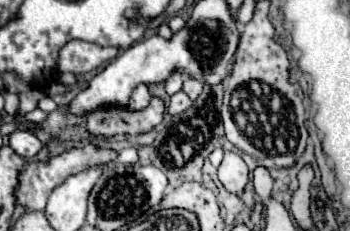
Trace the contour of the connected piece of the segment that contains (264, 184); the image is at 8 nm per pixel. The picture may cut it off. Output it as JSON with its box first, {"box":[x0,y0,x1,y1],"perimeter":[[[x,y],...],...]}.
{"box":[252,167,272,201],"perimeter":[[[256,167],[252,171],[252,183],[254,183],[254,189],[256,189],[256,193],[260,195],[262,201],[272,197],[272,193],[270,193],[272,191],[272,177],[270,177],[266,167]]]}

